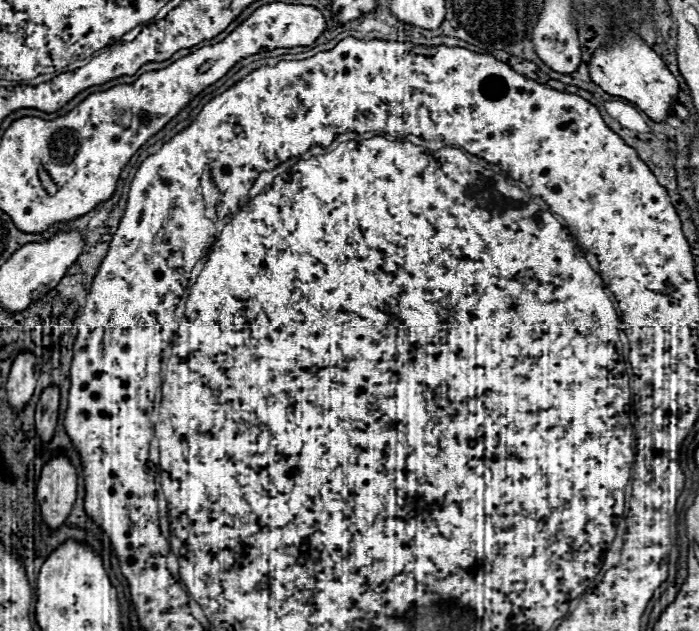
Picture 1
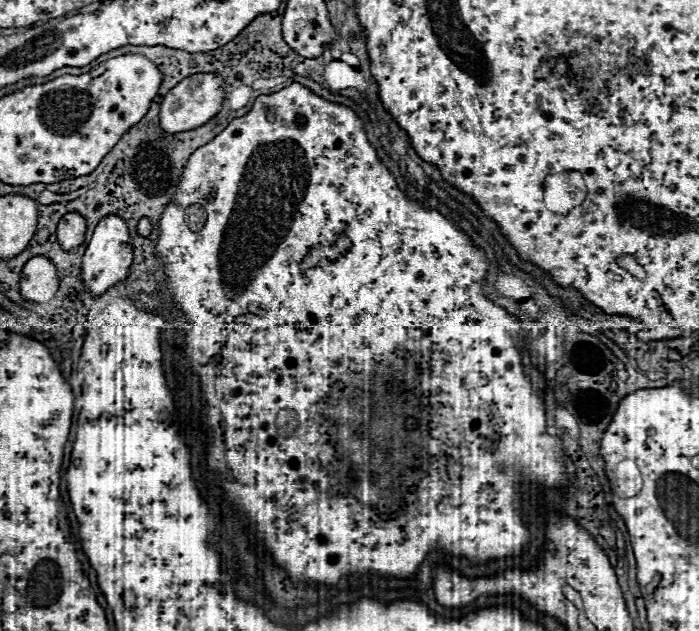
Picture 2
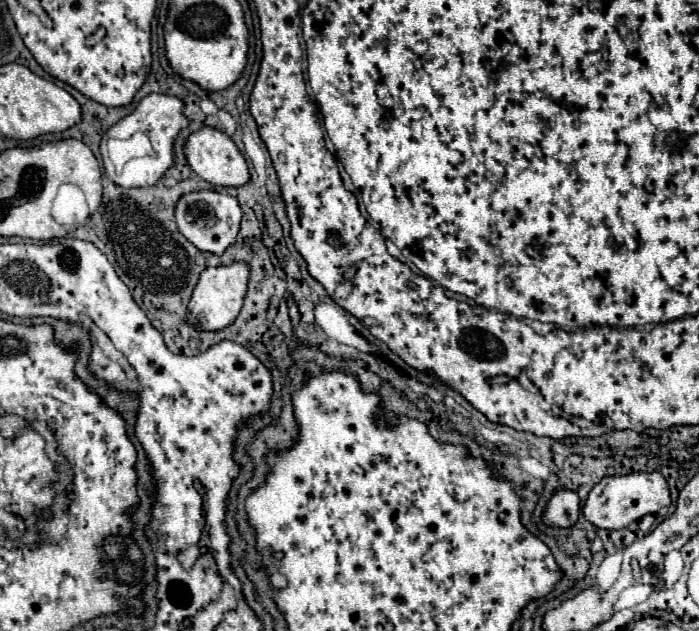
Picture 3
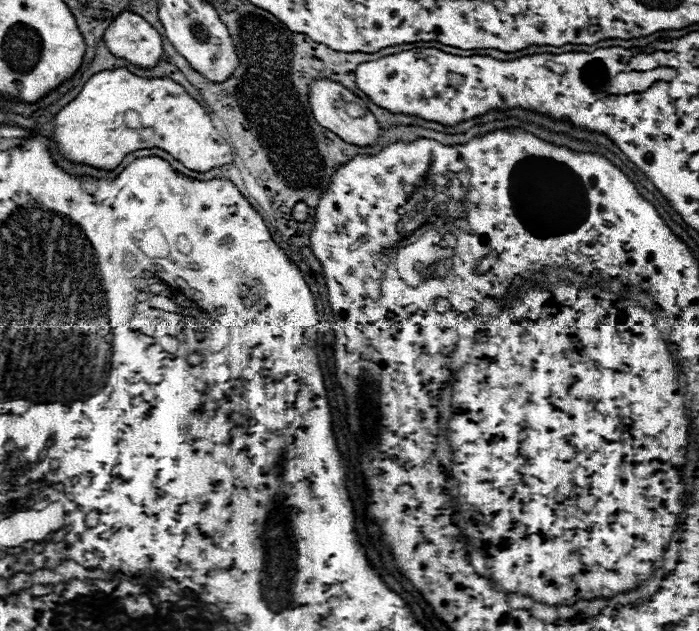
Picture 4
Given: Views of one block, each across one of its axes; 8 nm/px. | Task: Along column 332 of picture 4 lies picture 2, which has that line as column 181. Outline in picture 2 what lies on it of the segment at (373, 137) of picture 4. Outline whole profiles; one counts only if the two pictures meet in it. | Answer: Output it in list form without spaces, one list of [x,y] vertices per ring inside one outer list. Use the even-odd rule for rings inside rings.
[[[196,74],[176,84],[160,104],[160,128],[166,134],[178,134],[198,128],[216,116],[224,100],[224,80],[214,74]]]

